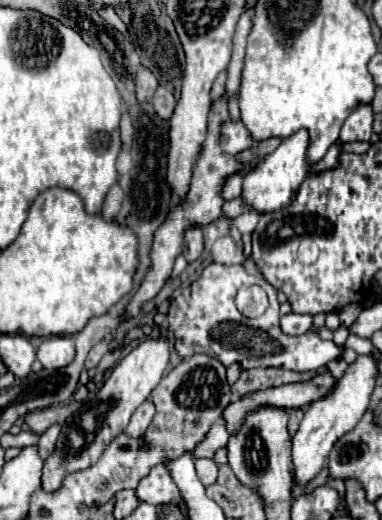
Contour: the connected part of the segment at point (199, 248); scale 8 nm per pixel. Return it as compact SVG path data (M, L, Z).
M191 228L185 232L185 250L183 256L187 258L187 262L195 262L203 252L203 232L199 228Z

